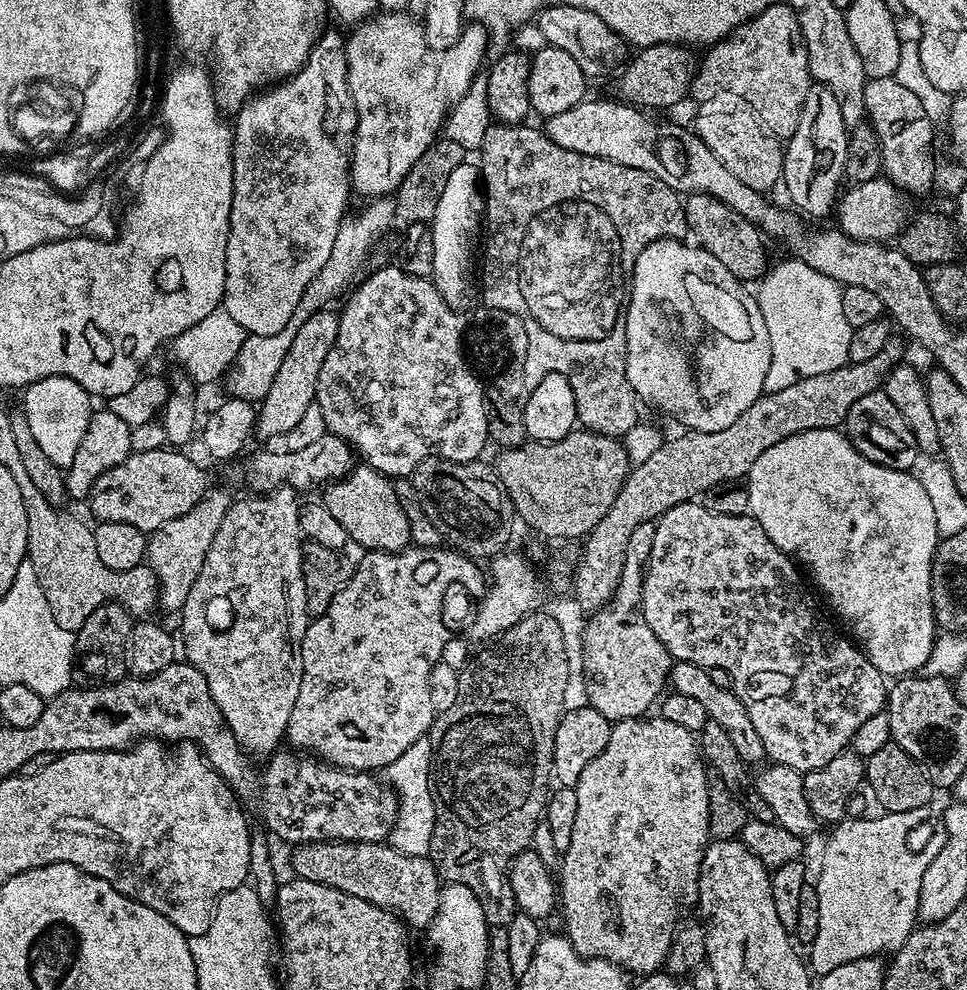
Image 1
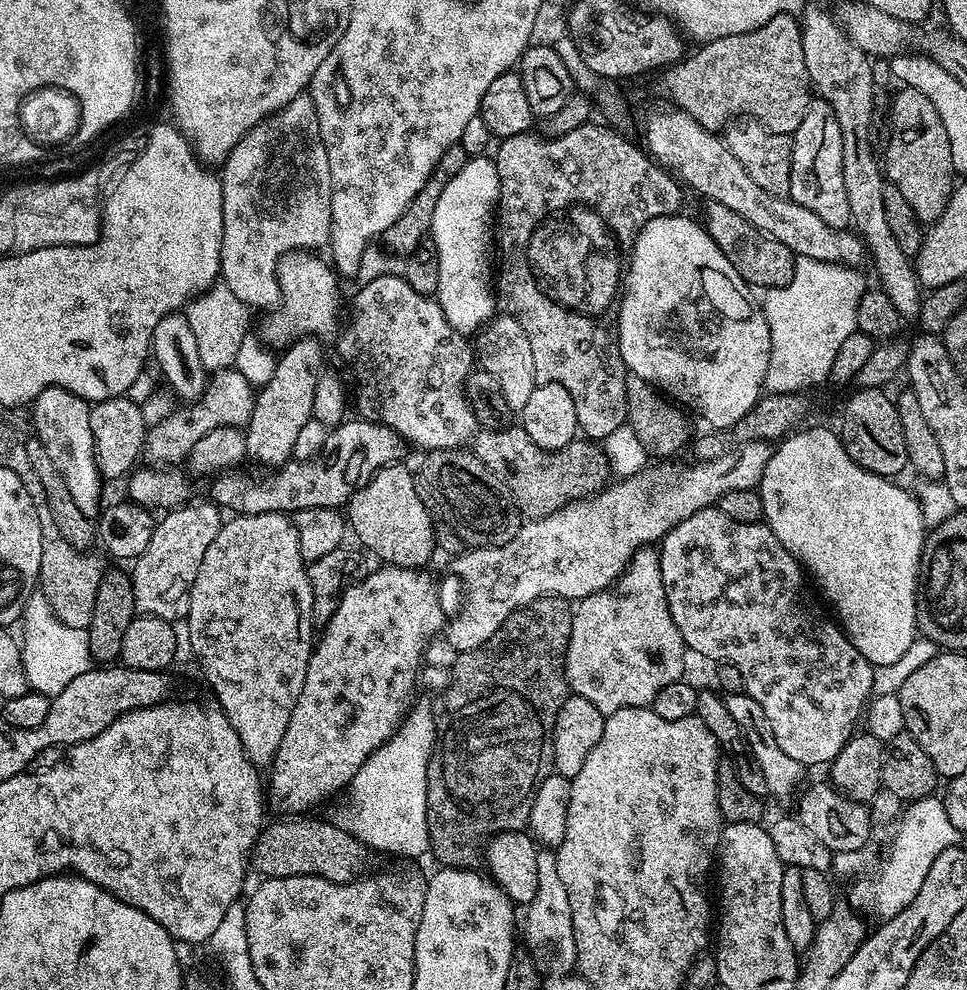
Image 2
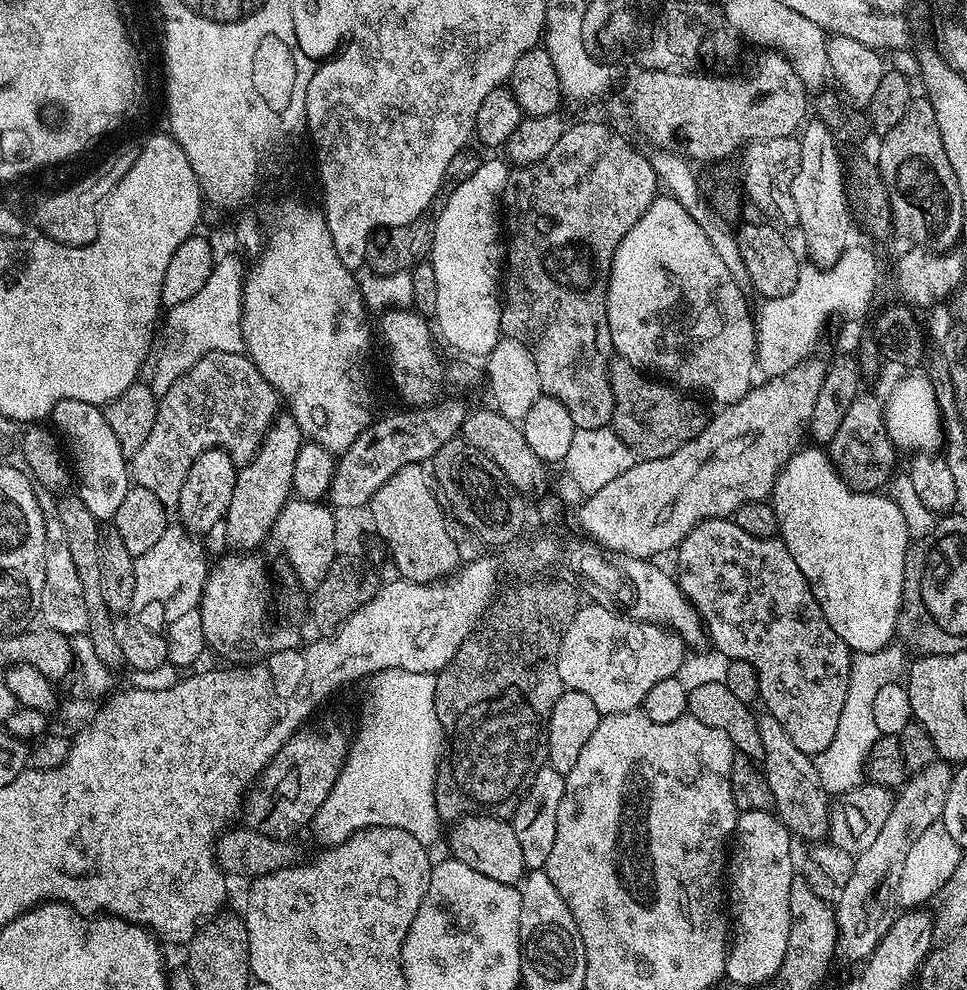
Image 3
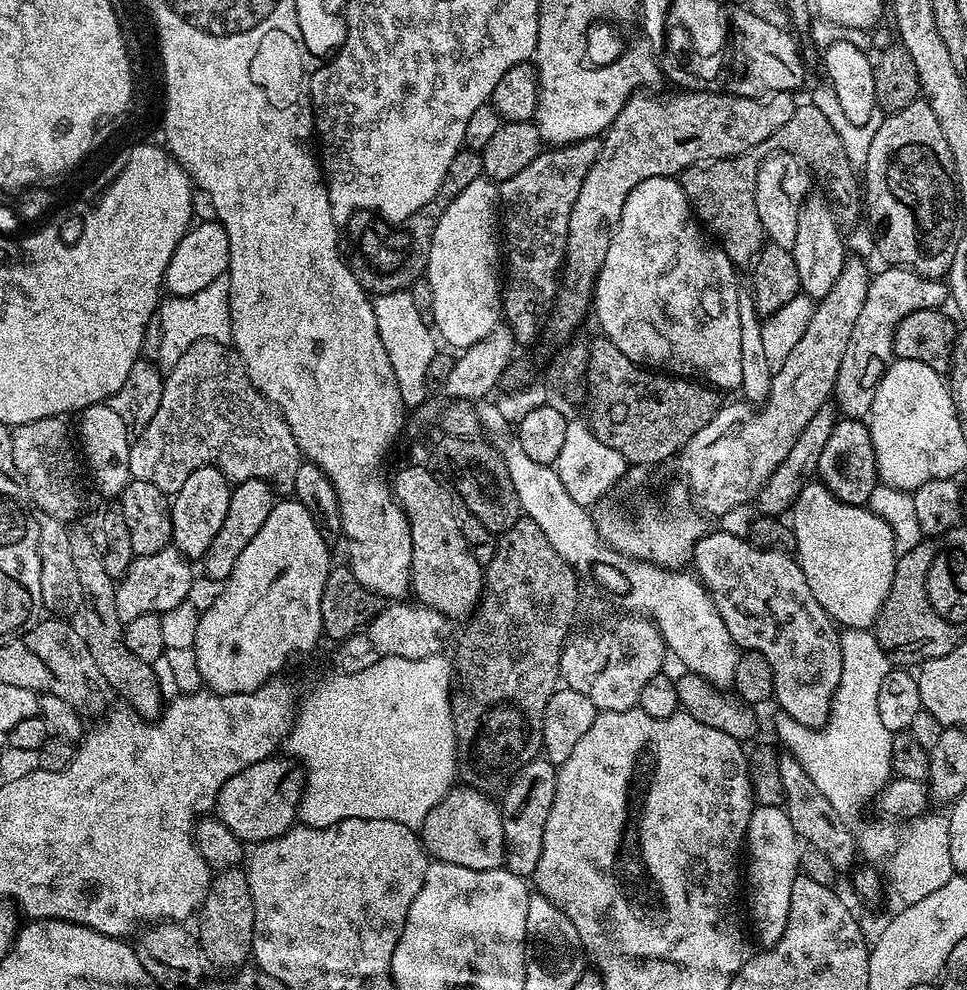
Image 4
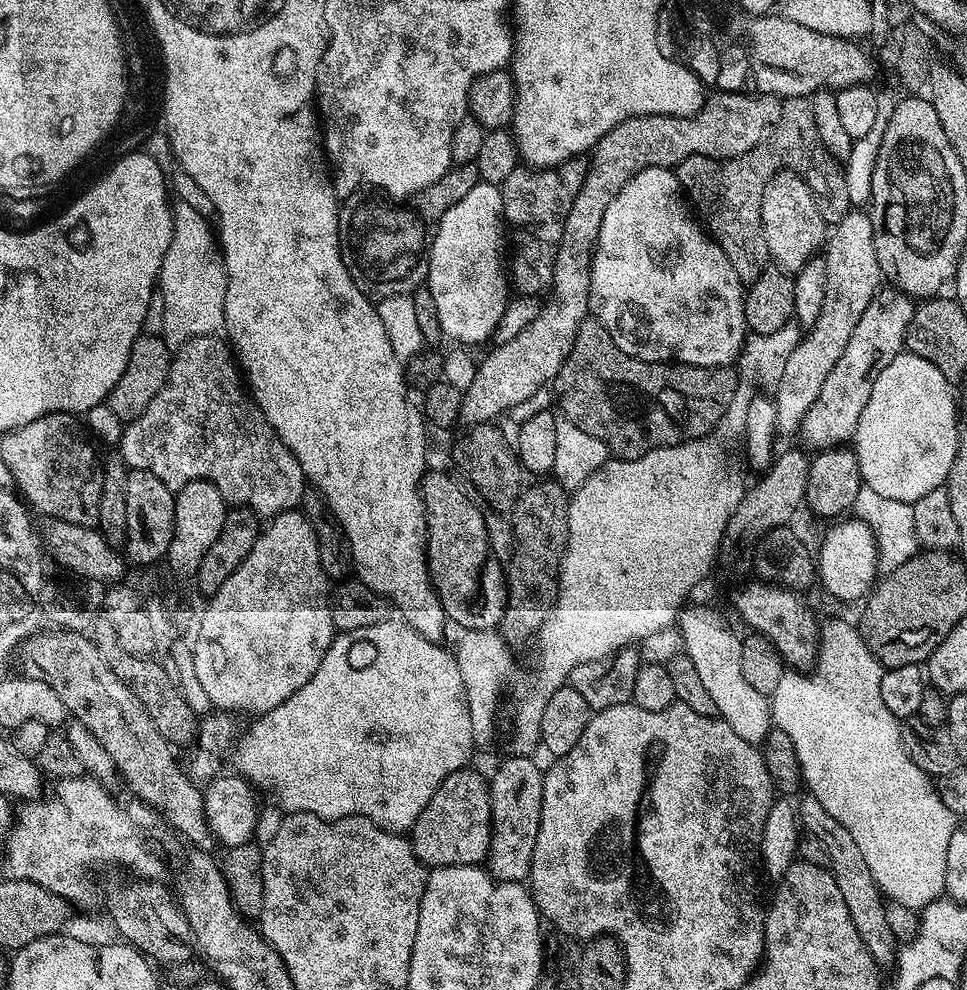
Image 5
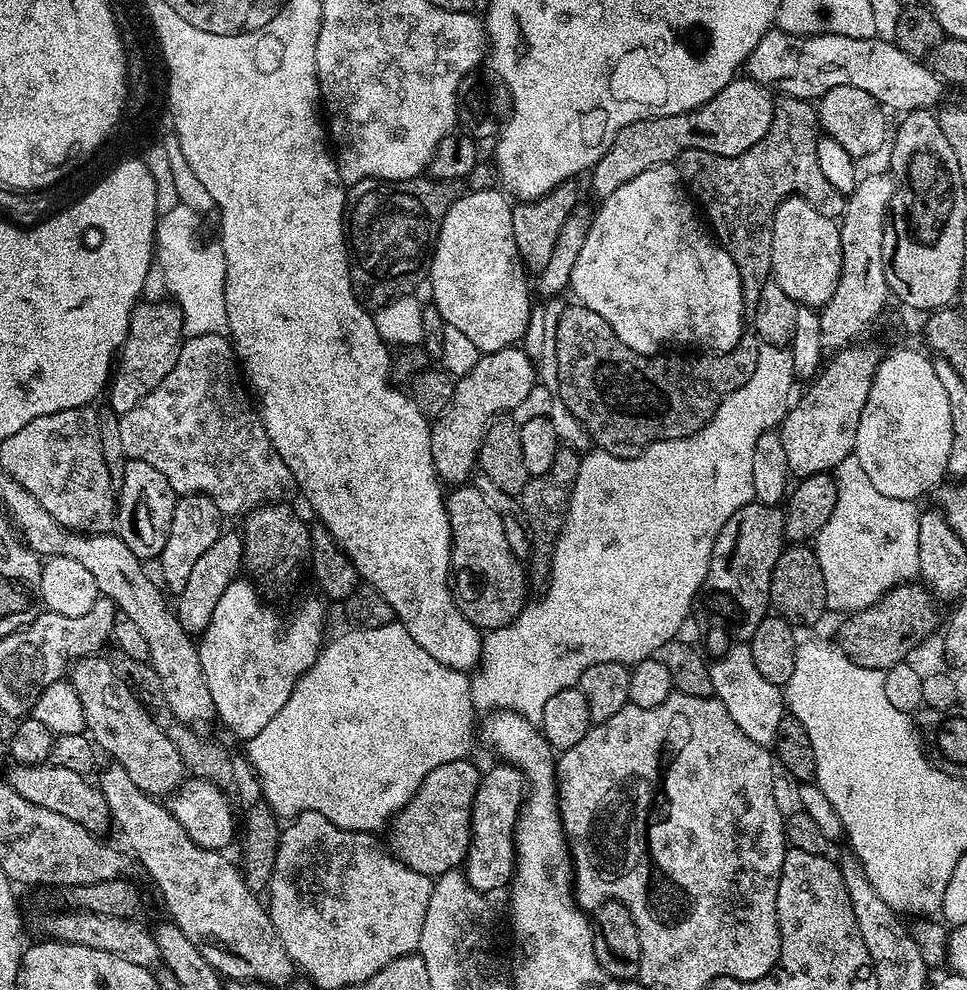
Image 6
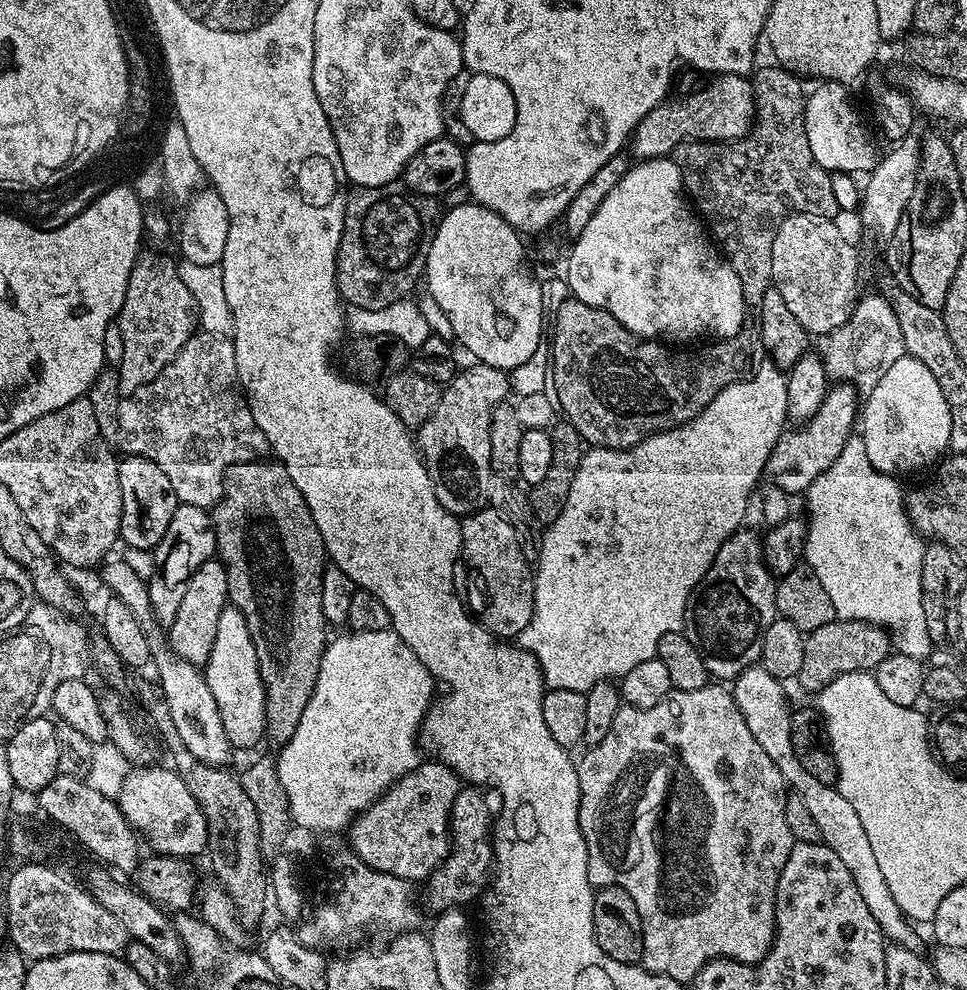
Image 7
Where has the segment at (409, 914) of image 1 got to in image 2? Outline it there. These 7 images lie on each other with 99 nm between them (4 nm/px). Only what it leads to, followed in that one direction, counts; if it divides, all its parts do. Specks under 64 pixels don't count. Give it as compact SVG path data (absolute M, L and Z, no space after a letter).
M284 818L281 824L269 823L260 837L256 839L256 844L252 847L250 864L261 873L261 877L267 878L290 878L291 876L317 876L326 878L335 884L349 884L351 880L359 880L369 871L368 856L370 849L358 838L354 838L346 830L342 830L331 819L328 820L308 820L312 818Z

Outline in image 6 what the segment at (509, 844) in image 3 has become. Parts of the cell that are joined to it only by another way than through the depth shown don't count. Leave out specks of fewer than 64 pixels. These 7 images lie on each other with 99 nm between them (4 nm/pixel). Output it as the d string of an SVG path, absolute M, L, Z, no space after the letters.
M465 758L446 762L438 766L438 770L430 770L414 798L410 798L410 802L406 802L404 809L387 825L388 851L410 866L410 870L435 878L459 869L468 856L472 841L472 803L482 775L481 769L476 769L470 761Z

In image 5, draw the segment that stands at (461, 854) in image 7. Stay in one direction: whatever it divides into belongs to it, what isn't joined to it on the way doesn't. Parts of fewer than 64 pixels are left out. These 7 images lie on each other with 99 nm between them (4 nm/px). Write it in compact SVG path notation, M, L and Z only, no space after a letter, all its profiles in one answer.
M509 755L490 776L492 803L492 837L486 861L486 871L495 880L527 881L530 862L534 862L534 841L538 839L538 822L542 818L542 786L544 772L532 756Z

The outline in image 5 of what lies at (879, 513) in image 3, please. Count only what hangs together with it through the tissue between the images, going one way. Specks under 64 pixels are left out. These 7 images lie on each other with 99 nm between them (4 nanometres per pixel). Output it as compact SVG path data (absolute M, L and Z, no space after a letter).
M844 518L833 524L836 525L825 534L820 544L820 552L818 548L819 583L824 583L825 590L836 600L863 601L878 580L880 555L876 549L876 539L858 519Z

